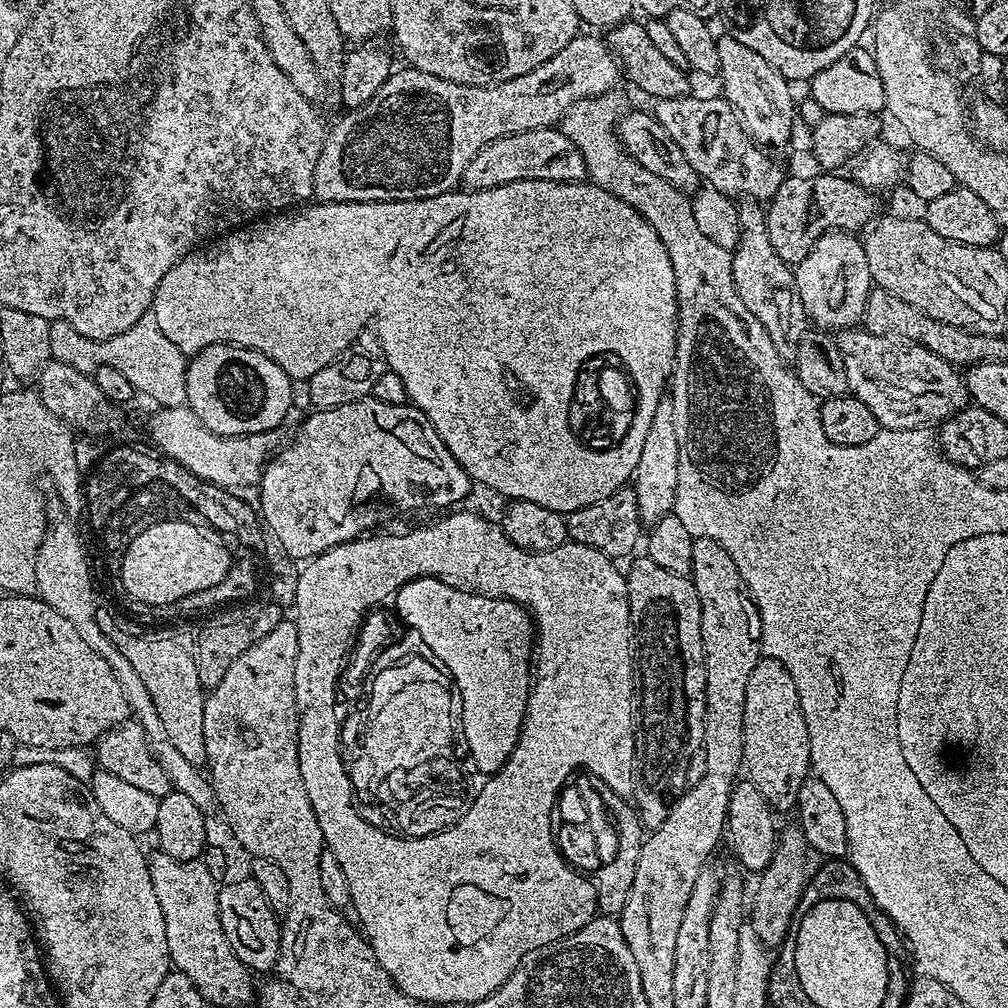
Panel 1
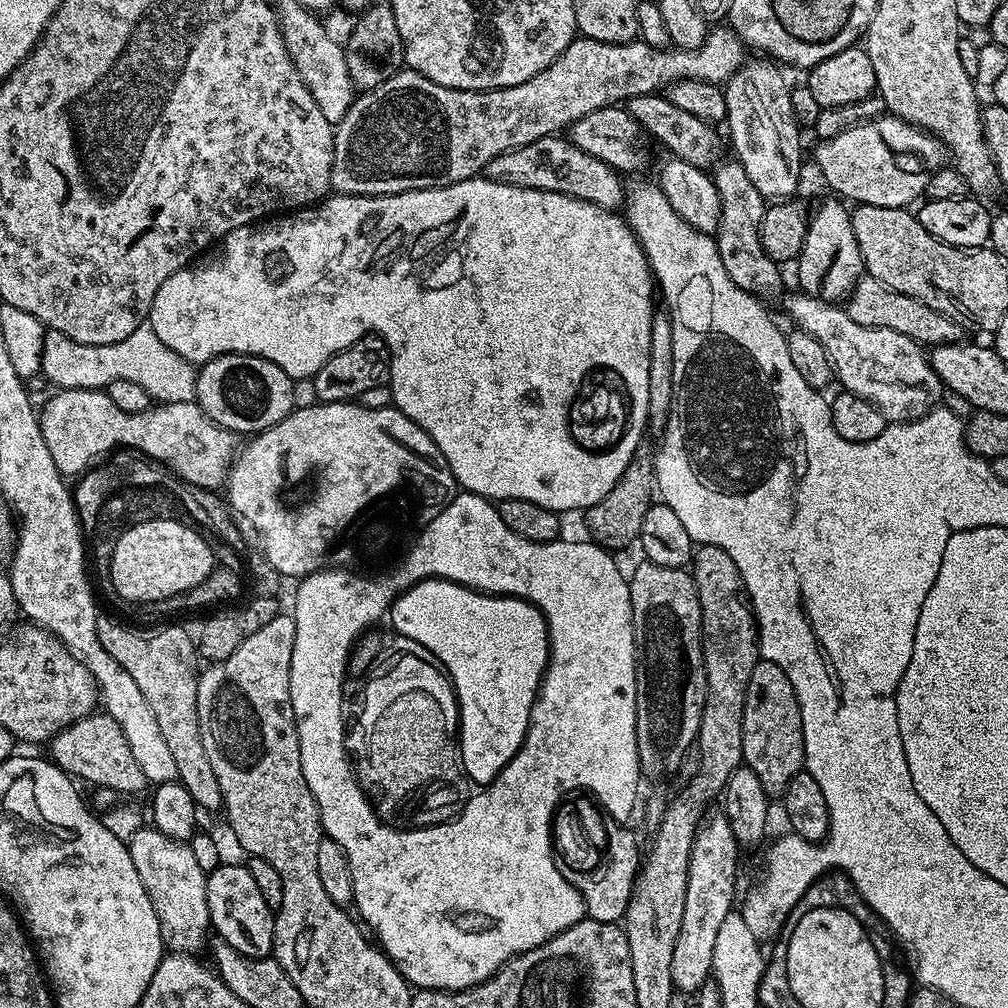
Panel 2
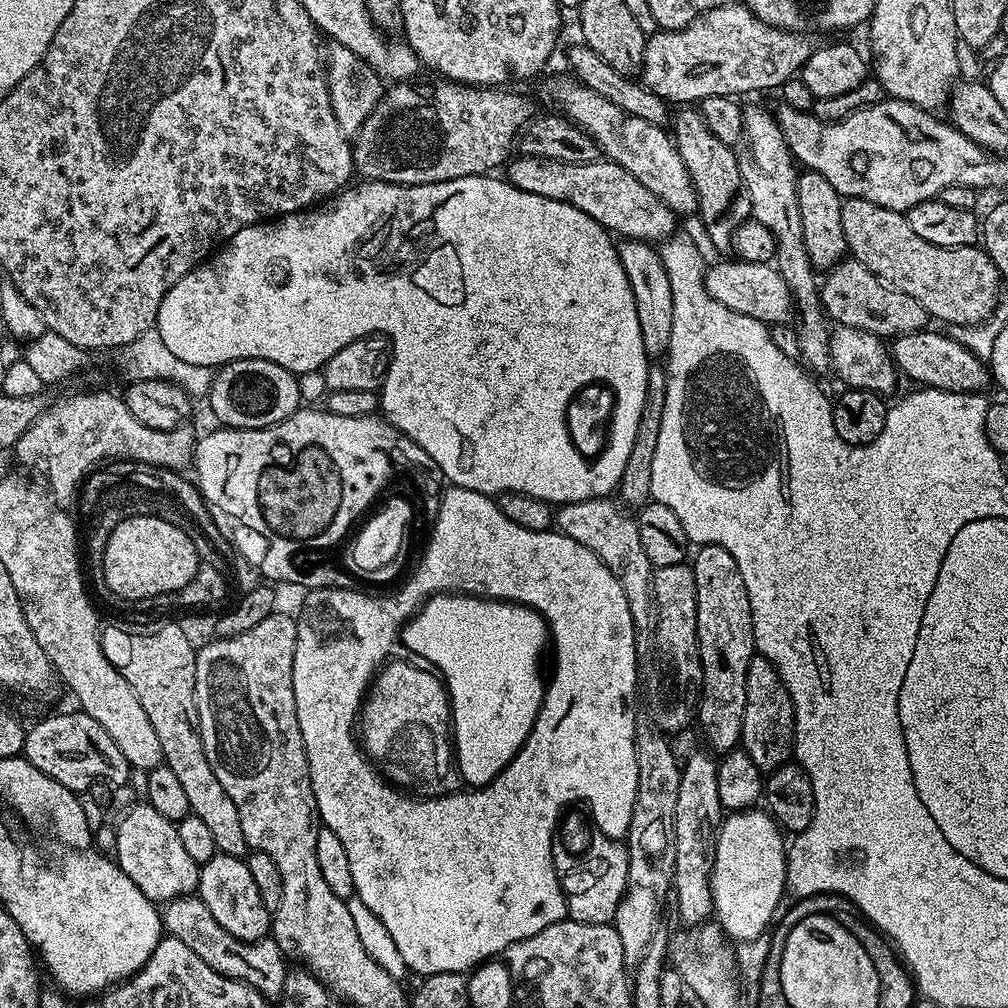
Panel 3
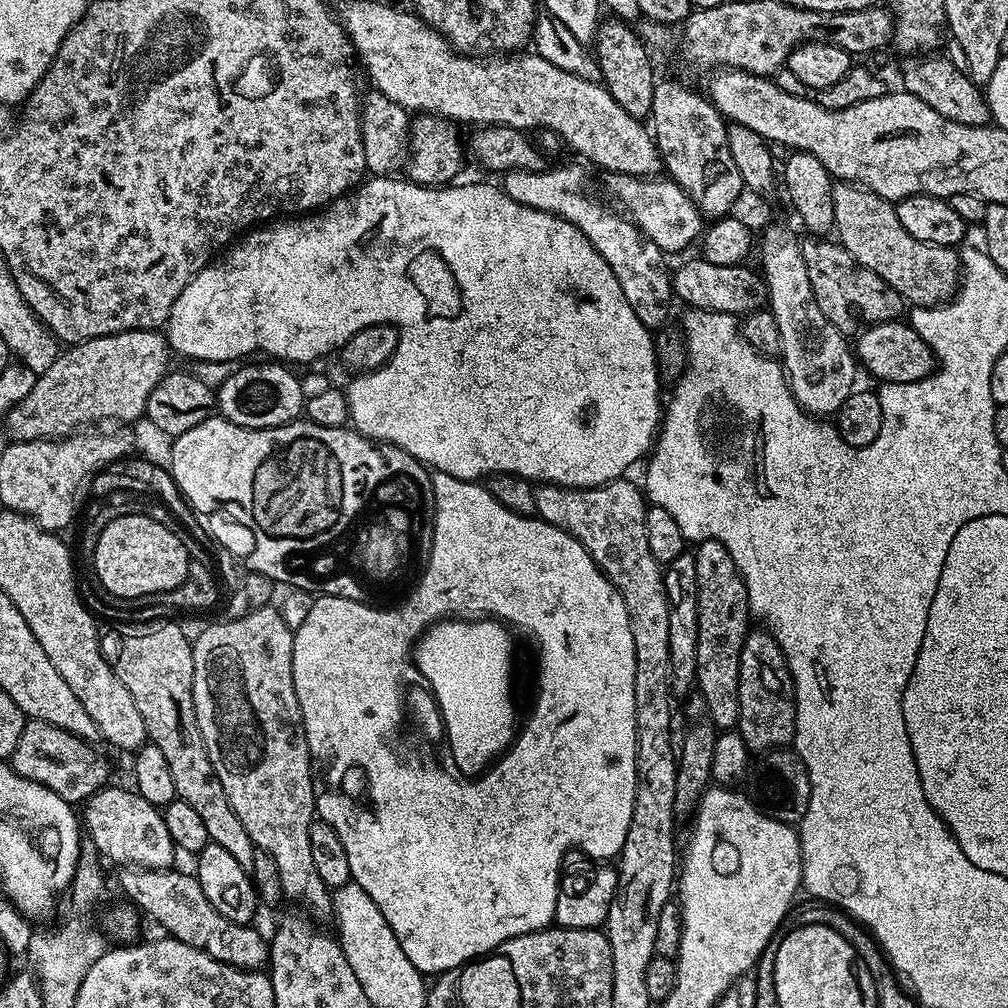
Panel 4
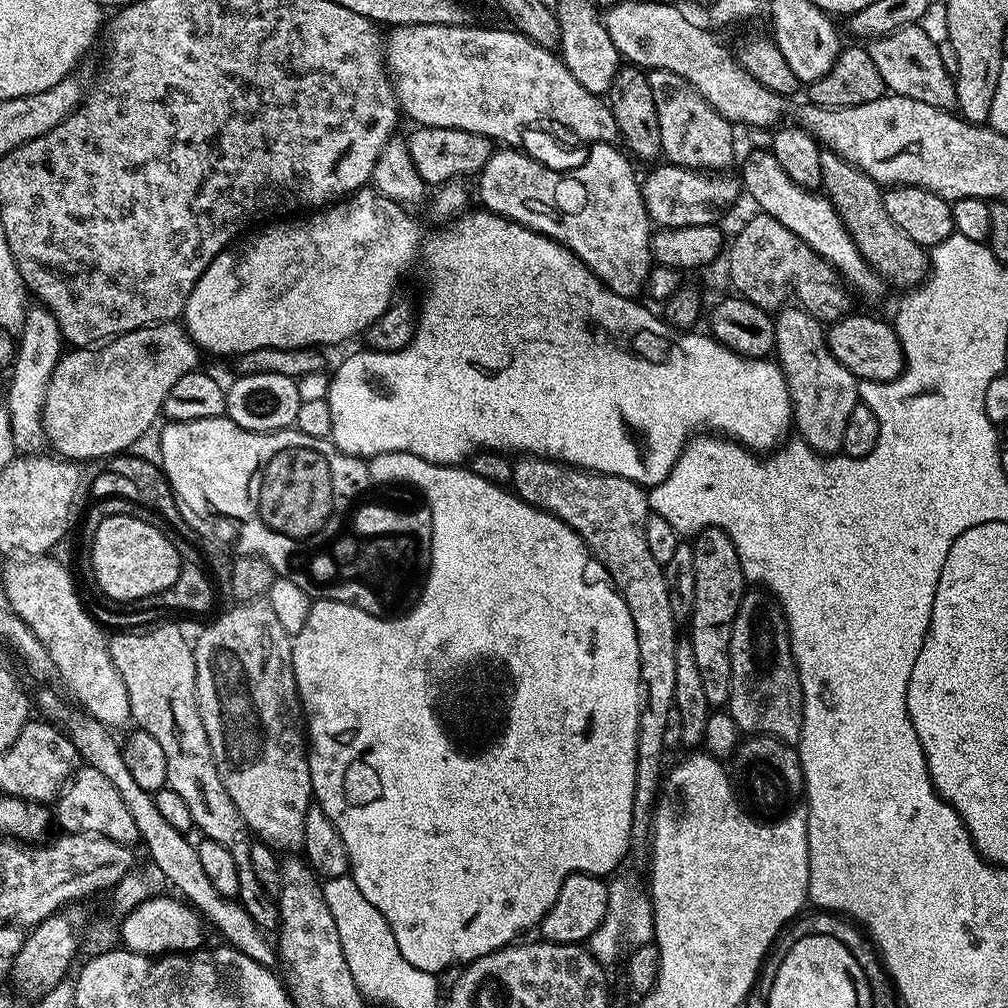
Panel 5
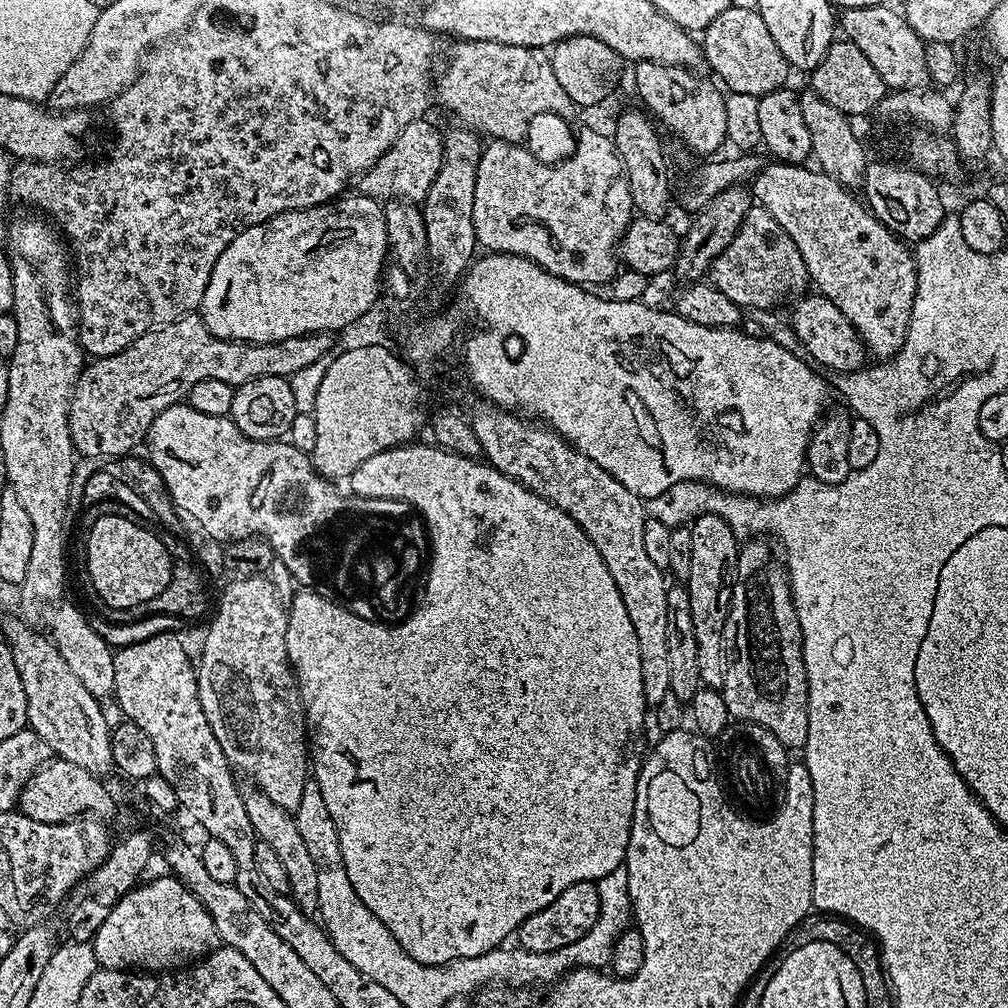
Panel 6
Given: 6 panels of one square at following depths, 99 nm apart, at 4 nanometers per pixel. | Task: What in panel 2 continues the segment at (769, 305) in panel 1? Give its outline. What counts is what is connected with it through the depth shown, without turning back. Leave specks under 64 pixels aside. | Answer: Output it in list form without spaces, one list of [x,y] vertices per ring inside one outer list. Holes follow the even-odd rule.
[[[735,158],[726,160],[717,163],[711,173],[720,199],[720,225],[714,239],[722,266],[726,266],[726,274],[730,274],[732,281],[743,292],[751,292],[757,298],[776,296],[784,288],[784,280],[780,277],[781,265],[768,257],[760,241],[760,223],[764,217],[766,201],[758,186],[750,182],[750,174],[746,174],[740,161]],[[828,194],[817,206],[816,212],[814,208],[794,267],[796,276],[800,279],[801,293],[819,296],[829,302],[844,302],[851,296],[854,286],[865,275],[865,270],[862,254],[858,250],[858,238],[854,238],[852,213],[843,199]]]

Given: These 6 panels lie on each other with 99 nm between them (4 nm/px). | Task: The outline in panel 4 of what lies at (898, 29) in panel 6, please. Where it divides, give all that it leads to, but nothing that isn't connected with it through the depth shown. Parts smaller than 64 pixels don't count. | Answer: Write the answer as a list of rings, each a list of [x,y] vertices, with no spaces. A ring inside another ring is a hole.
[[[912,54],[904,64],[903,91],[914,94],[930,106],[930,110],[938,110],[942,118],[950,118],[950,122],[985,126],[989,123],[988,102],[981,85],[975,84],[967,71],[956,69],[954,63],[944,54]]]

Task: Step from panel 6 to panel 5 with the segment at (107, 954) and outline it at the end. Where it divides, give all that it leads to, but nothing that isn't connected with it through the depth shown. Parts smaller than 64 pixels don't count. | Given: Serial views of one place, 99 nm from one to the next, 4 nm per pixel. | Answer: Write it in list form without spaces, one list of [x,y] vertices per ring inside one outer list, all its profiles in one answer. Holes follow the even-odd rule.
[[[158,894],[144,900],[121,919],[118,934],[128,951],[144,955],[179,954],[197,951],[203,945],[201,915],[185,901],[167,896]]]

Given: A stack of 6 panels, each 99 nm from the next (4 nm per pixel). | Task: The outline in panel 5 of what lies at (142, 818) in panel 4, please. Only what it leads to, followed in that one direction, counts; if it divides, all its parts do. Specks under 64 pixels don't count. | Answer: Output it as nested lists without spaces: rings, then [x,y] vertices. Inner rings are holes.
[[[81,767],[55,797],[55,804],[56,820],[64,827],[61,829],[65,833],[86,832],[89,836],[109,836],[114,842],[129,846],[137,843],[134,818],[130,816],[130,810],[126,810],[126,802],[122,802],[116,787],[102,774],[98,774],[98,770]]]

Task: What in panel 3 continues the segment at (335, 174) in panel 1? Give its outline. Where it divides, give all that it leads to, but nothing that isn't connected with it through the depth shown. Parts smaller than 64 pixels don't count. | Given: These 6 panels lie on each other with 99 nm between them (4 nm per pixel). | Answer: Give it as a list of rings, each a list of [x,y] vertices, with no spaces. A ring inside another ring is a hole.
[[[730,2],[726,6],[701,11],[696,21],[682,30],[657,30],[651,33],[644,42],[642,83],[645,88],[658,94],[672,106],[692,106],[715,96],[736,98],[741,95],[739,92],[764,92],[767,88],[780,90],[787,80],[793,79],[799,73],[817,46],[815,35],[791,32],[767,24],[743,3]],[[455,82],[416,83],[393,83],[385,91],[379,106],[369,114],[367,122],[355,133],[352,167],[357,177],[409,185],[433,184],[491,173],[496,170],[492,168],[500,163],[503,165],[509,159],[508,151],[514,148],[524,125],[533,115],[527,98],[512,92],[516,90],[501,90],[496,86],[463,86]]]

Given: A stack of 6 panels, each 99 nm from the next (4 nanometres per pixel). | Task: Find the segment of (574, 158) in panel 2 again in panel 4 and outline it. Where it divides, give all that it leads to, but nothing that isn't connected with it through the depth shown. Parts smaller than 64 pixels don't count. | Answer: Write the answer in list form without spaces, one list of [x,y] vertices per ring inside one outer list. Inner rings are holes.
[[[605,173],[604,184],[614,196],[614,201],[636,224],[645,236],[651,238],[656,246],[667,255],[686,249],[704,230],[704,217],[696,203],[689,198],[684,188],[678,186],[669,177],[651,178]]]

